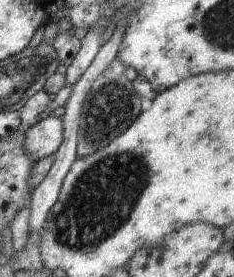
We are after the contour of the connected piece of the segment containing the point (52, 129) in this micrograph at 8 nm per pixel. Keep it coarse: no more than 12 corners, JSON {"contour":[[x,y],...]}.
{"contour":[[45,115],[24,133],[33,162],[59,149],[62,117]]}

